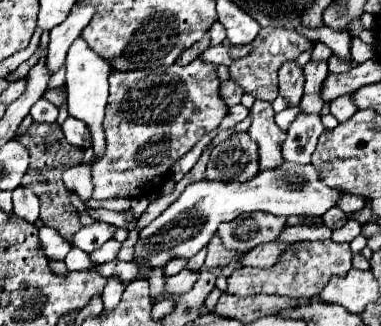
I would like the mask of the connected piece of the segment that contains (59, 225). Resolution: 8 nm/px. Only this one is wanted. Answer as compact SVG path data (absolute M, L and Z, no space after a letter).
M33 123L29 127L29 131L25 135L21 135L17 141L23 147L27 147L29 155L31 155L31 165L29 165L25 177L23 177L23 187L31 189L39 197L39 201L41 201L41 221L47 227L53 227L59 235L63 235L71 243L71 237L83 225L79 221L77 209L69 201L69 191L63 185L61 175L63 175L65 169L79 165L83 161L85 151L67 143L65 137L63 137L61 127L57 123Z

